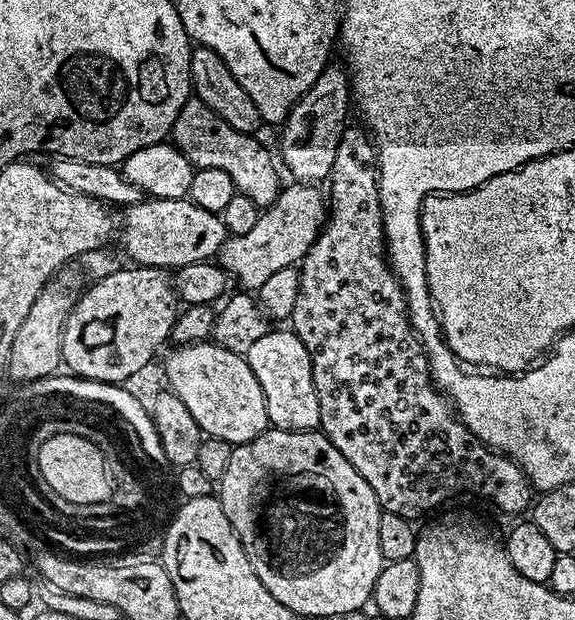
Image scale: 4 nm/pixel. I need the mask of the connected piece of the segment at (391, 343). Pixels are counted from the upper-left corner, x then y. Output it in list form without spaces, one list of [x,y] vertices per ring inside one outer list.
[[[344,126],[341,145],[337,145],[337,154],[333,157],[333,169],[329,176],[331,183],[331,195],[329,191],[329,210],[325,215],[323,228],[319,236],[313,241],[313,245],[303,254],[297,266],[299,268],[299,288],[297,289],[297,305],[293,305],[293,313],[289,320],[290,330],[305,345],[309,353],[309,361],[313,369],[313,385],[317,389],[317,405],[319,406],[319,427],[327,440],[338,449],[341,457],[365,477],[365,485],[373,489],[380,508],[384,511],[392,511],[406,519],[414,520],[415,515],[423,515],[426,511],[435,511],[442,503],[450,499],[484,499],[492,503],[499,511],[507,515],[515,515],[518,511],[526,512],[533,503],[533,488],[525,474],[517,464],[502,451],[493,451],[487,447],[476,435],[459,420],[450,399],[439,390],[431,381],[429,365],[419,344],[419,339],[413,333],[407,316],[407,298],[403,293],[403,286],[399,279],[391,272],[391,265],[387,262],[387,244],[383,242],[383,214],[381,213],[381,199],[379,197],[379,173],[377,170],[377,152],[375,141],[371,138],[366,126]]]

